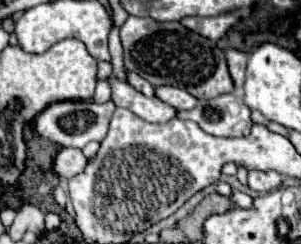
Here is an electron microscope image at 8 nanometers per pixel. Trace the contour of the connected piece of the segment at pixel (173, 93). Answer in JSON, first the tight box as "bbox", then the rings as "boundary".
{"bbox":[156,86,198,112],"boundary":[[[174,86],[156,88],[156,96],[158,96],[162,102],[174,106],[174,108],[180,110],[180,112],[182,112],[182,110],[192,110],[192,108],[198,104],[198,100],[196,100],[192,94],[188,94],[186,90],[174,88]]]}

